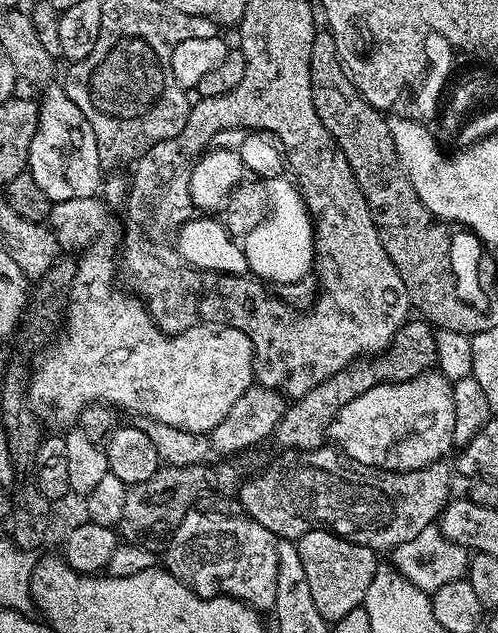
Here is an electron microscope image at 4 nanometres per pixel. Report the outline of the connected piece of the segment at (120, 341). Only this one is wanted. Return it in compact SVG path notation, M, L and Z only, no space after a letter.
M94 196L86 197L85 199L65 199L64 201L54 202L50 213L48 213L45 218L46 224L49 226L51 234L55 236L55 241L59 244L60 250L75 251L71 249L85 249L85 251L83 255L80 255L78 258L78 271L76 271L74 283L67 293L67 302L65 305L65 333L67 329L67 338L65 338L63 342L61 342L62 340L58 342L58 345L60 344L59 349L55 349L56 347L48 348L46 352L38 358L34 368L31 369L30 384L27 386L27 403L31 407L31 412L39 418L40 422L42 422L48 430L63 431L78 422L84 407L102 403L112 407L118 407L120 410L128 409L131 413L140 413L140 418L160 421L169 427L175 427L181 431L189 431L190 433L200 435L210 434L211 430L217 427L217 423L221 423L221 419L225 419L225 415L229 415L229 407L233 407L233 403L237 403L237 399L241 399L241 395L246 389L252 388L255 352L251 346L251 341L248 337L240 335L235 329L226 327L215 328L205 325L198 325L184 333L168 335L152 321L151 314L147 312L146 306L138 296L131 295L131 298L127 298L123 293L111 293L111 285L115 277L117 279L115 255L117 259L122 244L123 225L122 222L120 225L109 212L111 211L106 207L106 204L100 198Z

